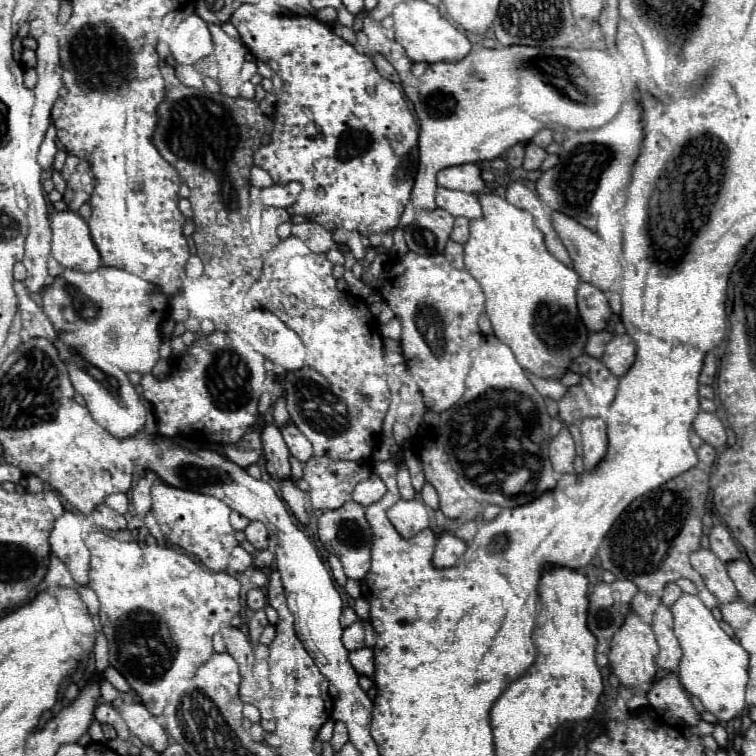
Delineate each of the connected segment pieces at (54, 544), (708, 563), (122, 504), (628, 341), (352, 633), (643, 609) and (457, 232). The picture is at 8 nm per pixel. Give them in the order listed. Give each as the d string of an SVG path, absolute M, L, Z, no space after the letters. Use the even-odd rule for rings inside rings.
M66 509L52 525L50 551L58 555L70 569L76 583L88 583L90 551L84 543L84 519Z
M698 547L692 555L690 555L690 565L702 575L706 587L722 601L732 601L738 597L734 583L730 581L724 563L718 559L718 555L714 555L712 549L706 547Z
M112 493L112 495L108 495L104 499L104 503L110 505L118 513L126 513L128 511L128 497L126 497L126 493Z
M614 335L604 351L604 365L614 375L624 375L634 361L634 341L630 335Z
M358 619L350 627L346 627L342 641L344 641L344 647L348 651L354 651L354 649L364 647L364 623Z
M638 591L638 593L634 595L634 599L632 599L632 609L634 609L646 623L650 623L650 619L652 619L652 615L654 615L654 611L656 611L658 605L660 605L660 599L658 599L656 595L652 595L652 593L642 593L642 591Z
M456 217L450 239L456 241L456 243L466 243L466 239L468 239L468 223L470 221L466 217Z

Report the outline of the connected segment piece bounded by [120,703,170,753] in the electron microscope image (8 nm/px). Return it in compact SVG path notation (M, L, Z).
M128 703L120 707L120 715L126 721L128 729L148 747L152 747L156 753L166 751L166 747L170 745L168 739L168 731L160 725L160 721L156 721L156 717L138 703Z

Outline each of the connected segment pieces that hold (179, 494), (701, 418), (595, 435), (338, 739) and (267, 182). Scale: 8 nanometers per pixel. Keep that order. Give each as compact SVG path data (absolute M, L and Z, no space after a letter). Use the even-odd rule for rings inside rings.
M156 481L152 485L152 511L156 513L164 535L174 545L182 547L188 553L198 555L198 559L208 569L224 571L228 567L228 557L232 549L238 545L238 539L234 537L234 529L228 523L230 507L224 501L204 493L166 487L164 483Z
M700 411L694 419L694 431L712 447L722 447L726 443L726 429L714 413Z
M586 417L580 423L582 431L582 459L586 469L594 467L606 453L606 425L600 417Z
M336 721L336 729L334 729L334 737L330 739L330 743L332 743L332 747L336 749L336 751L340 751L340 747L344 745L348 741L348 729L346 729L346 725L344 723L340 723L340 721Z
M252 167L252 171L250 171L250 181L252 181L252 185L258 187L258 189L266 189L266 187L272 185L270 175L268 175L264 169L260 169L260 167Z

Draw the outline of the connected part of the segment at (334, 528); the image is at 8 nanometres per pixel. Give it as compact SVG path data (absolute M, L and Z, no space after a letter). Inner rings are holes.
M348 501L338 509L332 511L324 511L318 517L318 537L324 545L324 549L332 555L336 555L348 577L352 579L364 579L364 575L370 569L370 549L372 549L372 529L370 523L366 519L366 509L356 503L356 501Z

